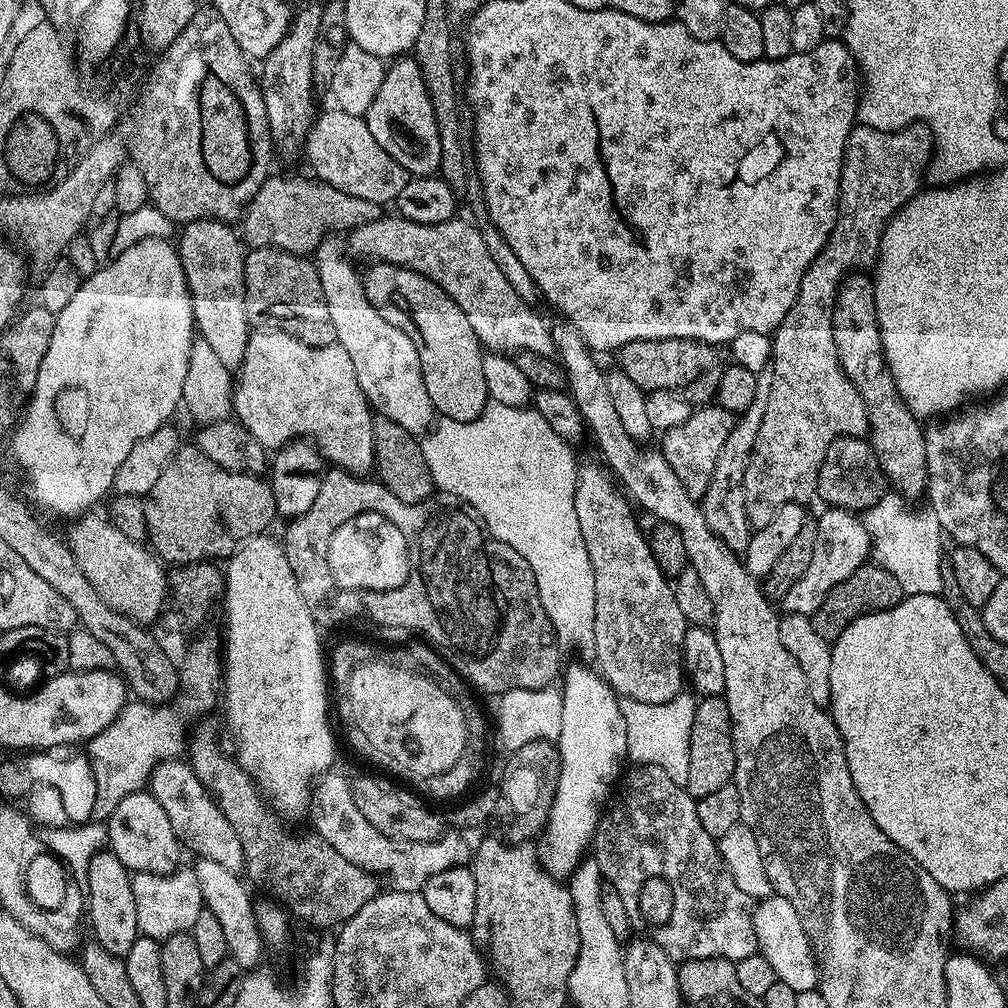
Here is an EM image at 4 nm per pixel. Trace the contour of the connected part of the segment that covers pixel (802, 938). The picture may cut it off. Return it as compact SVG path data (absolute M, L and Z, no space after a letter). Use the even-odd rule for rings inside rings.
M775 894L764 897L755 905L752 921L759 955L764 956L766 962L770 962L770 966L774 966L776 978L786 982L786 986L790 986L790 990L797 993L816 988L818 957L811 942L808 941L808 935L802 926L802 918L798 918L798 910L790 906L788 899Z

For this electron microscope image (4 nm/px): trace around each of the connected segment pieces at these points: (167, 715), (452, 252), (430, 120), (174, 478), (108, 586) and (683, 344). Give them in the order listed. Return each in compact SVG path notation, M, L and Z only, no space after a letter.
M200 640L188 653L181 659L178 664L180 673L180 691L175 697L166 704L149 704L145 702L128 702L120 716L106 726L92 740L87 741L86 755L94 772L94 780L97 782L97 804L99 815L107 818L126 798L126 794L134 794L141 791L151 781L152 771L157 768L163 760L177 759L185 751L186 741L190 736L190 729L193 727L195 718L203 717L212 708L212 703L217 703L218 693L222 688L222 648L212 640Z
M399 214L381 215L379 220L363 224L360 228L353 228L346 236L346 248L353 257L361 256L367 262L382 264L397 264L403 268L414 270L422 274L430 282L442 286L450 298L466 314L474 334L478 334L481 345L489 353L515 354L517 352L533 352L539 356L557 355L556 343L552 337L552 329L549 321L544 321L535 311L535 307L525 304L522 298L514 292L512 286L506 281L505 275L498 270L497 263L490 258L489 251L482 240L480 229L475 223L453 218L437 224L419 224L410 222Z
M405 54L387 65L382 87L378 94L374 94L374 102L370 102L366 119L370 134L374 134L374 142L378 142L378 146L382 146L382 150L386 150L386 154L398 162L398 166L405 168L409 177L439 173L442 149L438 121L422 70L411 55Z
M184 446L177 451L166 470L162 470L162 478L154 482L151 492L144 500L144 509L151 547L161 561L172 566L223 561L245 540L261 535L267 529L264 527L271 520L277 519L272 485L263 475L223 469L195 446Z
M84 514L73 519L72 529L66 535L68 548L78 566L82 566L82 574L90 578L90 586L94 586L94 590L98 590L114 610L145 626L151 625L151 620L159 621L168 598L165 565L141 541L126 538L126 534L112 525L111 520L103 515L92 515L96 514Z
M639 340L626 342L626 346L618 350L618 367L630 374L630 382L646 394L654 390L670 390L694 406L704 406L715 401L718 378L722 378L722 370L726 367L726 360L720 357L720 352L717 345L701 340Z

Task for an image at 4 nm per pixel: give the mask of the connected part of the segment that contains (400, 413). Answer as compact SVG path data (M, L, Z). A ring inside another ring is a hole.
M326 238L316 247L314 263L322 282L322 294L326 294L330 306L336 343L342 345L354 361L358 386L362 386L362 394L373 409L380 416L390 418L390 422L398 422L411 436L423 437L434 424L434 401L426 390L424 365L418 358L416 343L410 334L390 323L377 305L376 308L372 305L369 289L362 276L360 281L345 245L332 239L336 238Z

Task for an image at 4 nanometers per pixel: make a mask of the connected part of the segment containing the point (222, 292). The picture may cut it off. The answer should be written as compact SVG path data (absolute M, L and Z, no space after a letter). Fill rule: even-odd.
M189 220L183 225L178 243L182 270L186 274L188 289L192 295L192 313L196 319L196 331L199 337L210 342L210 348L222 361L222 366L230 370L239 369L242 358L246 354L246 342L250 335L248 320L250 314L246 310L244 301L244 258L246 255L245 245L231 223L222 220Z

